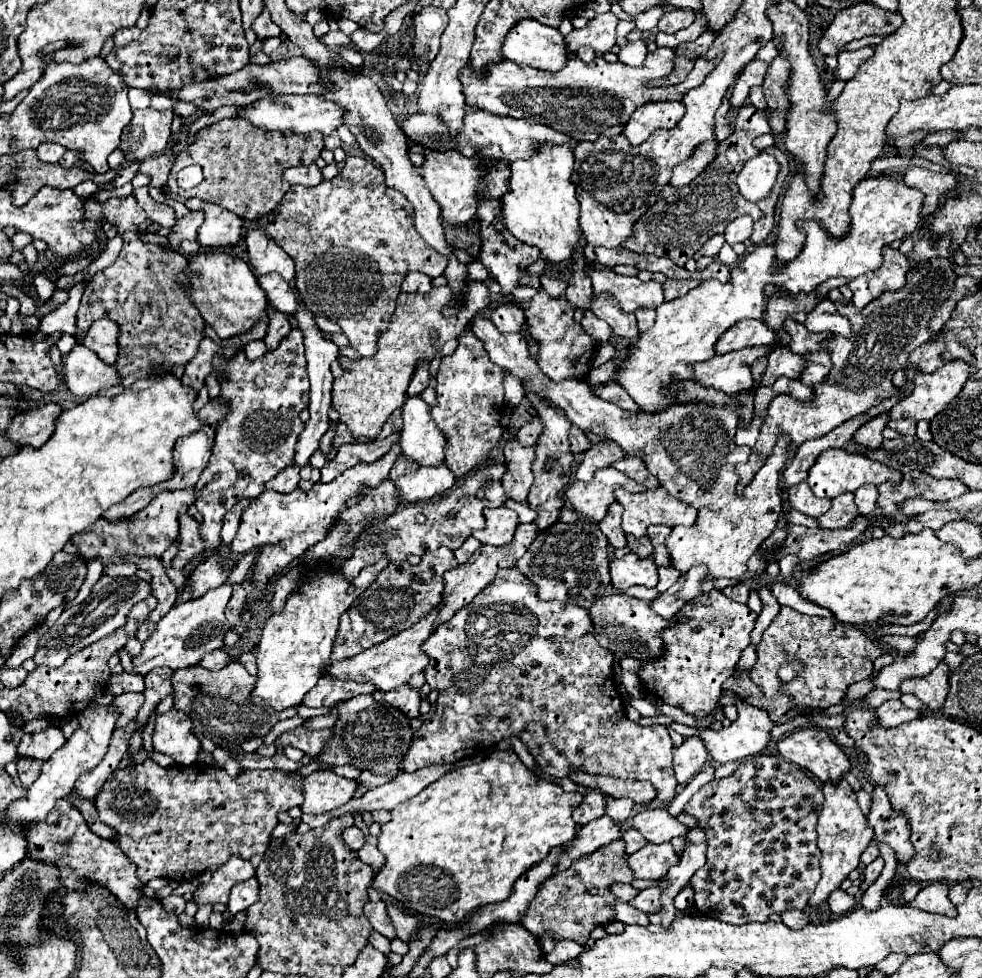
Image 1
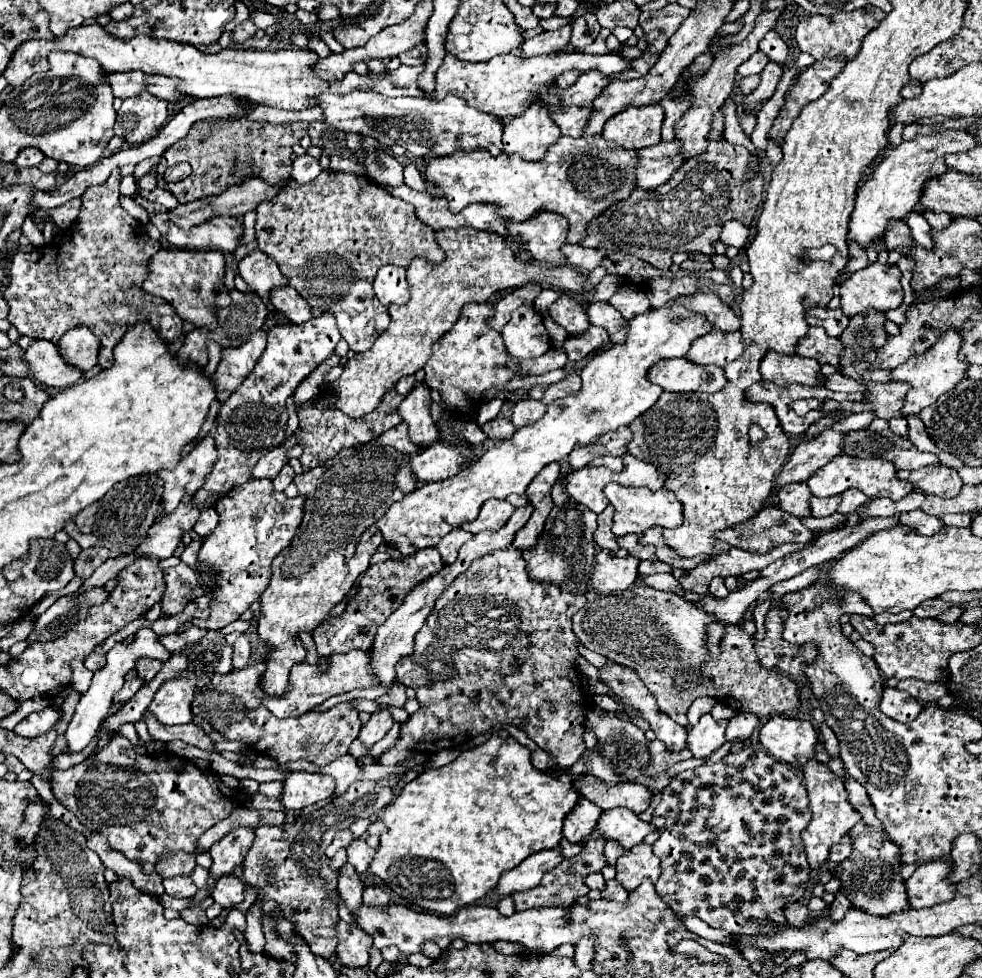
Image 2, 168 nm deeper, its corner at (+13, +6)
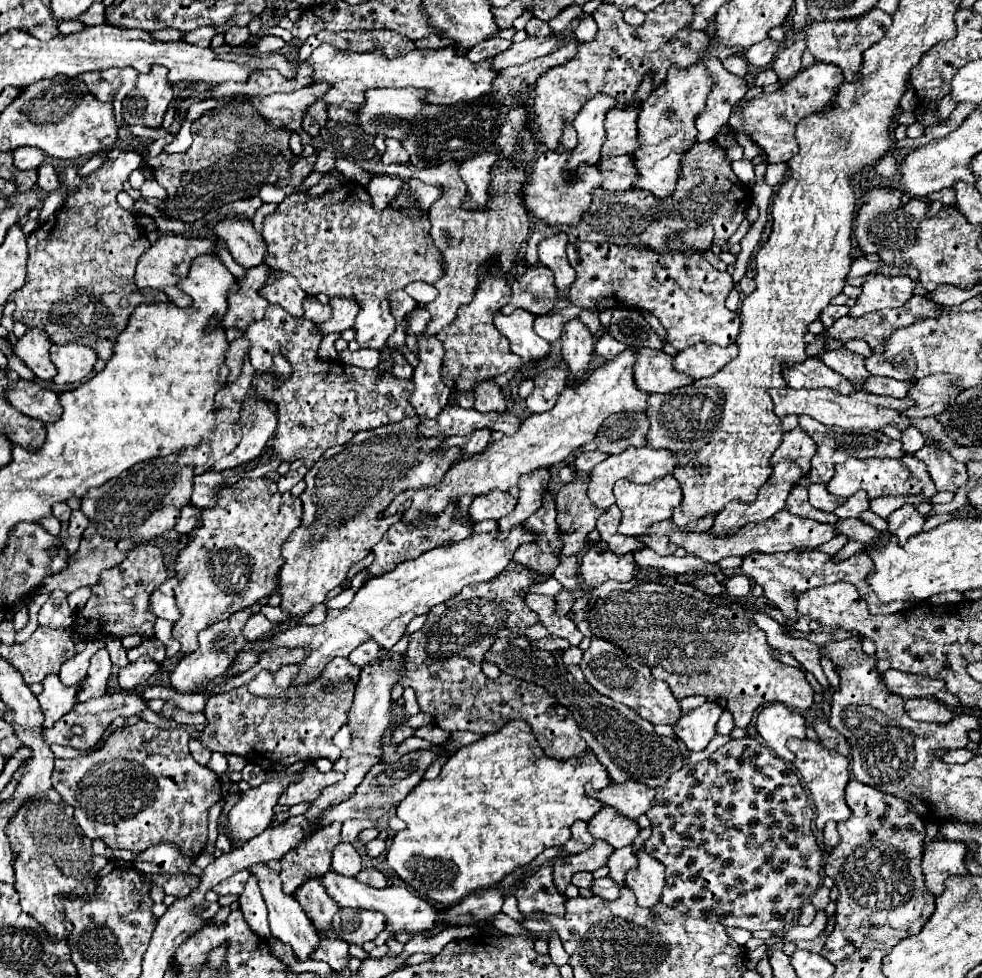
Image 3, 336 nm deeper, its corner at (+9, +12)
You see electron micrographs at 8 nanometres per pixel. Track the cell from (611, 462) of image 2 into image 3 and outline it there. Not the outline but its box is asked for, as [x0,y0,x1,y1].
[574,451,606,473]

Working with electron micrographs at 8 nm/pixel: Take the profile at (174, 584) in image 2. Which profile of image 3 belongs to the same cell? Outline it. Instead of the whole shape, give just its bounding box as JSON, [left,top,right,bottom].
[150,577,180,623]

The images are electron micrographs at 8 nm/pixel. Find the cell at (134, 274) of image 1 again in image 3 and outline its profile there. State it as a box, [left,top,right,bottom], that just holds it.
[14,153,168,361]

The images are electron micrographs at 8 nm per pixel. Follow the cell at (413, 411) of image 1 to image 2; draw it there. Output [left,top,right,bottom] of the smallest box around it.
[398,383,438,447]

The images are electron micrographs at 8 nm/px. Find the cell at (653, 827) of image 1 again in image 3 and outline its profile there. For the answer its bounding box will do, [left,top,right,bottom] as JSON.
[588,805,640,849]

